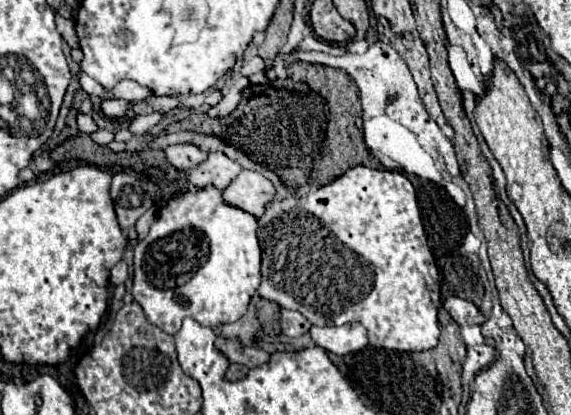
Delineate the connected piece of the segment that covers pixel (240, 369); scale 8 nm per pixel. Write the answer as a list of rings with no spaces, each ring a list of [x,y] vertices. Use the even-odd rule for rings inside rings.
[[[230,364],[226,370],[226,380],[242,380],[248,374],[248,368],[244,364]]]

